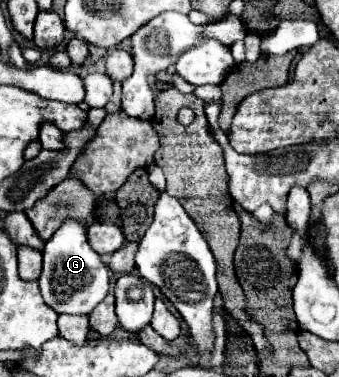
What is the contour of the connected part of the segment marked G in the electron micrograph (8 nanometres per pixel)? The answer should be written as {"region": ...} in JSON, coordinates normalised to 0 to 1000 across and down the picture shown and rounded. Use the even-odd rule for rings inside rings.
{"region":[[[195,581],[130,650],[130,714],[112,740],[124,788],[165,830],[260,836],[319,782],[319,708],[254,634],[254,597],[230,581]]]}

